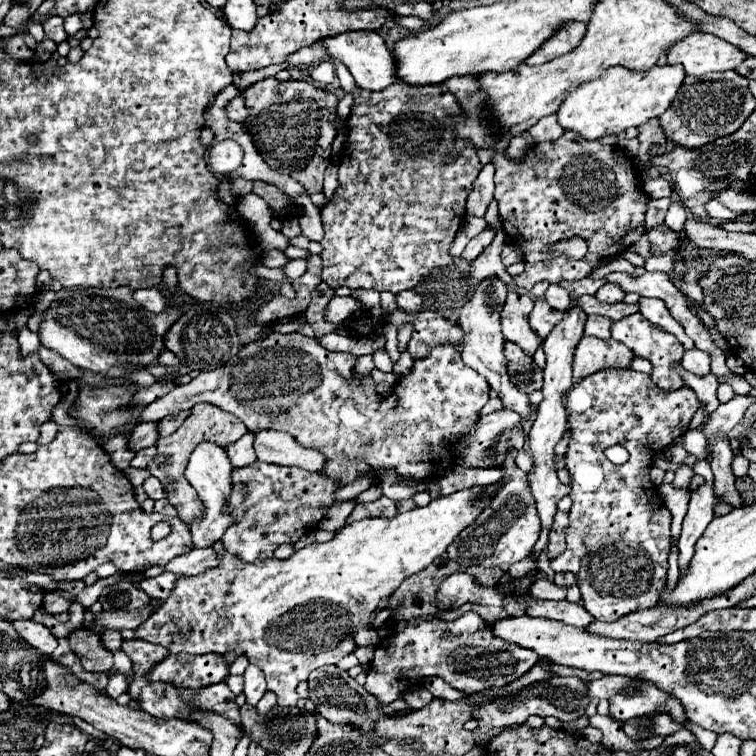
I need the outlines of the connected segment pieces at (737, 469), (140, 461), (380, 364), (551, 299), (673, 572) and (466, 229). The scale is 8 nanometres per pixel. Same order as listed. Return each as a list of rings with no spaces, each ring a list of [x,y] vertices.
[[[733,445],[733,473],[735,473],[735,477],[745,477],[747,467],[749,467],[749,461],[739,453],[737,445]]]
[[[147,447],[143,451],[137,451],[137,455],[131,461],[131,465],[133,467],[147,467],[147,463],[153,459],[153,455],[155,455],[155,447]]]
[[[375,351],[373,353],[373,361],[375,361],[375,369],[385,371],[385,373],[391,373],[393,371],[393,361],[389,359],[387,351]]]
[[[557,283],[549,285],[549,289],[545,293],[545,299],[547,299],[547,303],[553,309],[559,309],[559,311],[565,311],[569,307],[569,293],[561,285],[557,285]]]
[[[677,545],[671,547],[671,551],[668,557],[669,567],[667,570],[667,582],[666,585],[669,589],[673,589],[680,576],[678,566],[679,550]]]
[[[466,216],[450,247],[452,256],[460,256],[467,243],[487,227],[484,217]]]

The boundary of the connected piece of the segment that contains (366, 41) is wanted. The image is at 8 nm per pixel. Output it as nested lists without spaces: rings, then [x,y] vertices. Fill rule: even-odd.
[[[351,31],[351,33],[341,33],[337,37],[319,39],[317,43],[325,47],[329,57],[341,61],[351,71],[351,75],[355,77],[357,87],[361,87],[361,89],[381,91],[387,85],[399,83],[399,79],[395,77],[395,59],[391,57],[391,51],[387,49],[387,45],[385,45],[385,41],[383,41],[383,37],[379,33]]]

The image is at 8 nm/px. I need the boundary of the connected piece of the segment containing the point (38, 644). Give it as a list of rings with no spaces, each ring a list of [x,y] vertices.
[[[17,621],[13,623],[13,627],[17,629],[17,633],[35,649],[39,649],[41,653],[47,653],[51,655],[57,647],[57,639],[53,637],[53,633],[41,625],[41,623],[35,623],[35,621]]]

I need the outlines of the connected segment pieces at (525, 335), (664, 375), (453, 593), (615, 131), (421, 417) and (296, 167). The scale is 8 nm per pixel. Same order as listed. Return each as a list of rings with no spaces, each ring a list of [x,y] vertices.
[[[509,291],[501,311],[501,325],[503,325],[505,341],[517,343],[527,355],[533,357],[537,347],[543,343],[543,339],[537,337],[529,325],[531,309],[533,309],[533,299],[529,295]]]
[[[633,313],[631,317],[625,317],[623,321],[615,321],[611,327],[611,333],[613,333],[613,339],[627,345],[637,357],[649,359],[653,363],[651,379],[659,389],[681,389],[685,385],[681,375],[673,369],[673,363],[681,361],[681,357],[685,353],[683,345],[679,343],[679,339],[675,335],[667,333],[665,329],[659,329],[659,325],[651,325],[641,313]]]
[[[453,573],[439,585],[435,601],[439,609],[453,611],[465,603],[503,605],[503,593],[499,593],[497,587],[485,587],[477,583],[467,573]]]
[[[663,65],[651,67],[645,73],[631,73],[629,69],[609,69],[601,79],[579,85],[575,93],[563,101],[557,111],[557,121],[565,131],[579,133],[589,141],[597,141],[605,135],[619,135],[629,127],[639,127],[653,117],[665,113],[675,99],[685,79],[683,67]]]
[[[269,333],[241,347],[239,353],[219,369],[199,373],[199,377],[191,379],[187,385],[177,385],[173,391],[147,405],[141,411],[141,421],[159,421],[171,413],[191,409],[197,403],[211,403],[239,417],[249,431],[287,431],[303,447],[321,451],[327,457],[323,475],[341,483],[351,483],[361,475],[379,479],[391,469],[415,481],[425,477],[427,481],[437,479],[443,469],[449,469],[453,463],[451,441],[455,441],[455,435],[463,433],[463,429],[471,429],[475,419],[479,419],[479,411],[489,399],[487,381],[471,367],[463,365],[459,349],[451,345],[439,345],[423,361],[415,361],[413,371],[397,381],[391,395],[381,397],[375,393],[375,383],[371,377],[363,377],[361,381],[353,373],[355,361],[355,355],[331,353],[313,337],[299,333]]]
[[[275,77],[263,79],[263,81],[251,85],[241,95],[245,95],[247,111],[249,111],[249,119],[245,121],[245,129],[251,133],[263,159],[273,169],[293,175],[305,187],[307,193],[321,191],[323,189],[323,173],[325,173],[325,169],[329,165],[329,157],[331,157],[331,143],[337,135],[337,131],[333,127],[333,119],[335,119],[335,111],[337,111],[337,97],[333,93],[325,93],[325,91],[315,89],[309,81],[293,81],[293,79],[279,81]]]

